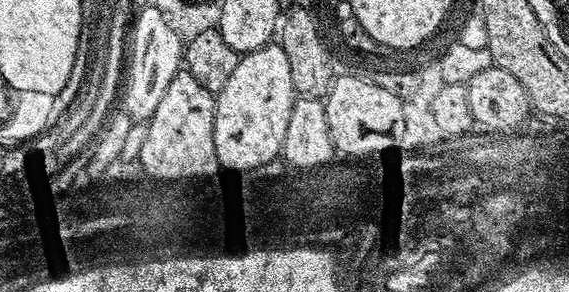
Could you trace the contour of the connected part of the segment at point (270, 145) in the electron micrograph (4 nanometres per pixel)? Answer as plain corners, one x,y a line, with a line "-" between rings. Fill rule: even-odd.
269,43
243,54
234,67
234,75
222,91
215,94
214,151
218,151
220,169
233,169
244,175
247,169
260,169
281,156
291,109
297,99
291,82
289,60
279,43

